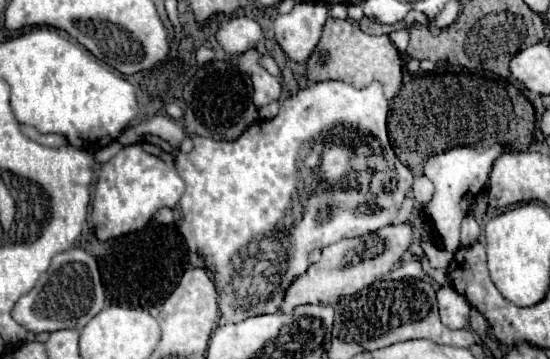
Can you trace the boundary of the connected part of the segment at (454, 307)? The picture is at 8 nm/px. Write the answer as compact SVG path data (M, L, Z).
M440 286L438 290L438 306L440 306L440 318L446 322L448 328L464 328L468 322L468 312L470 304L466 302L464 296L454 292L452 288Z

